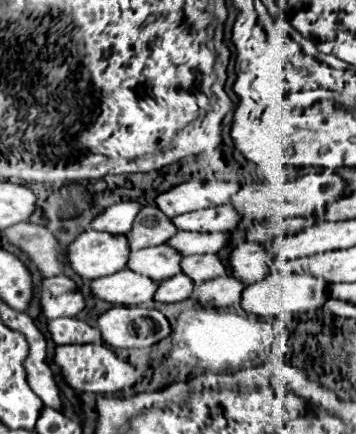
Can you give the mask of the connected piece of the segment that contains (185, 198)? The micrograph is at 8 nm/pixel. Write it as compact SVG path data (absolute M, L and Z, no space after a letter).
M188 181L172 187L170 191L156 197L158 209L168 215L176 217L182 213L224 205L230 197L240 189L238 183L224 183L224 181Z

